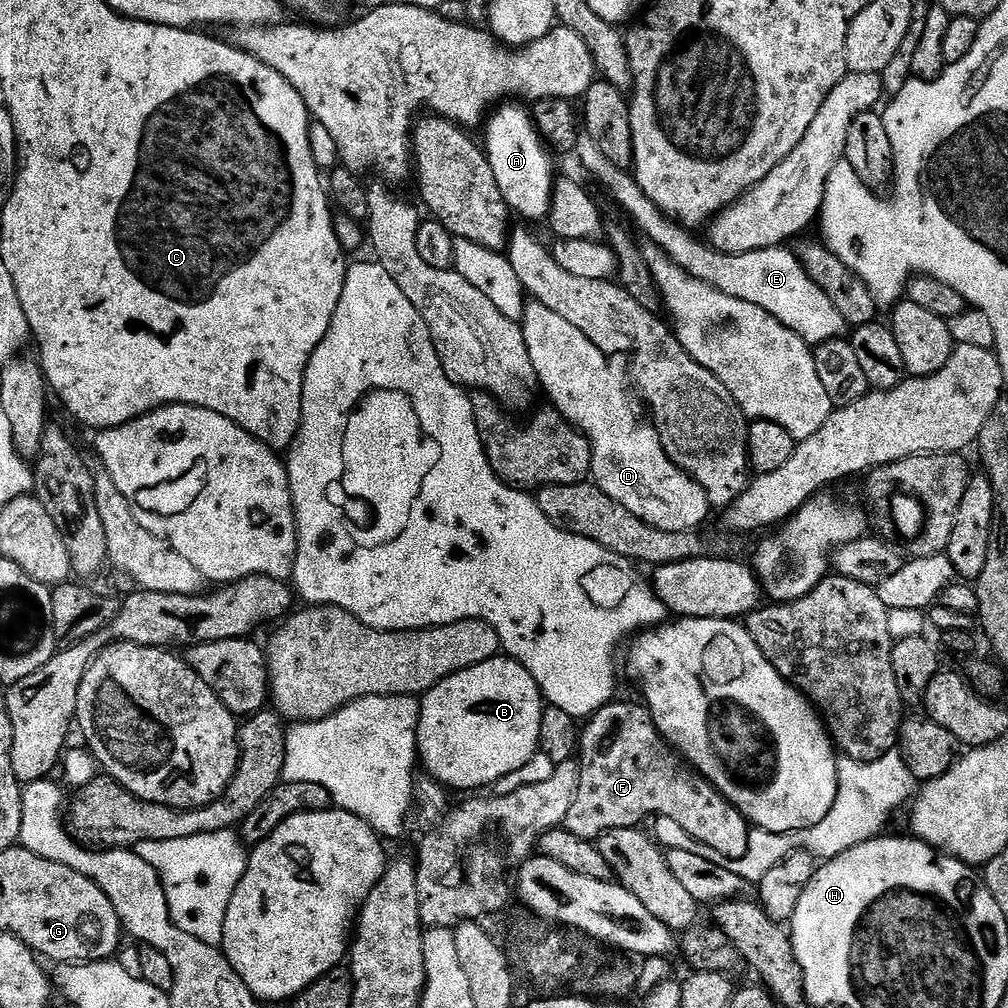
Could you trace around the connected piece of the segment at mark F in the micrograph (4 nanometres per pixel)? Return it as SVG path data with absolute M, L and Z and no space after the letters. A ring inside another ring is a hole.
M613 702L602 710L587 717L586 723L579 733L578 763L580 777L574 806L570 806L570 814L566 814L562 828L575 838L599 841L608 833L619 828L634 828L643 825L643 820L665 816L674 818L678 825L686 830L697 843L705 843L716 850L720 858L728 862L742 860L750 852L750 825L740 811L718 791L709 780L704 779L695 768L682 759L679 752L661 736L651 712L643 703L619 704Z

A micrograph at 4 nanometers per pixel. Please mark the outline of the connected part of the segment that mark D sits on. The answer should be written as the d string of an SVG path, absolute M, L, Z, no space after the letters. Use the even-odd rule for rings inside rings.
M532 302L525 307L522 317L522 327L524 329L524 344L528 347L528 357L530 358L530 362L536 371L536 378L539 387L542 389L543 395L545 392L545 394L552 399L549 400L551 407L555 408L556 411L568 421L569 425L571 425L571 427L579 433L579 435L585 436L589 444L592 446L591 479L594 481L596 487L600 488L601 491L606 493L606 495L613 499L614 502L620 503L622 507L625 507L626 510L630 512L630 514L636 515L642 522L649 524L649 526L657 528L660 531L690 532L699 529L699 524L707 518L708 512L710 513L710 505L704 490L694 479L692 479L692 477L688 476L687 473L680 469L679 466L667 456L667 452L663 449L663 444L658 436L643 435L640 430L635 428L634 423L621 420L619 412L616 410L616 387L614 386L614 382L612 380L614 373L608 371L608 368L604 367L604 362L608 357L604 355L602 350L596 348L596 346L594 346L594 344L592 344L592 342L590 342L590 340L582 334L581 330L577 330L576 327L571 325L571 323L566 322L565 319L561 318L557 314L554 314L554 312L548 310L546 306L540 303Z

